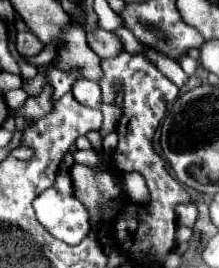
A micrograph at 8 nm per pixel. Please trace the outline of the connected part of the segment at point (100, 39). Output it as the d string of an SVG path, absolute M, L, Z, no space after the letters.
M98 29L98 31L90 31L86 33L86 41L88 47L98 55L98 57L112 57L118 55L118 51L122 49L120 41L116 37L112 37L112 33Z

